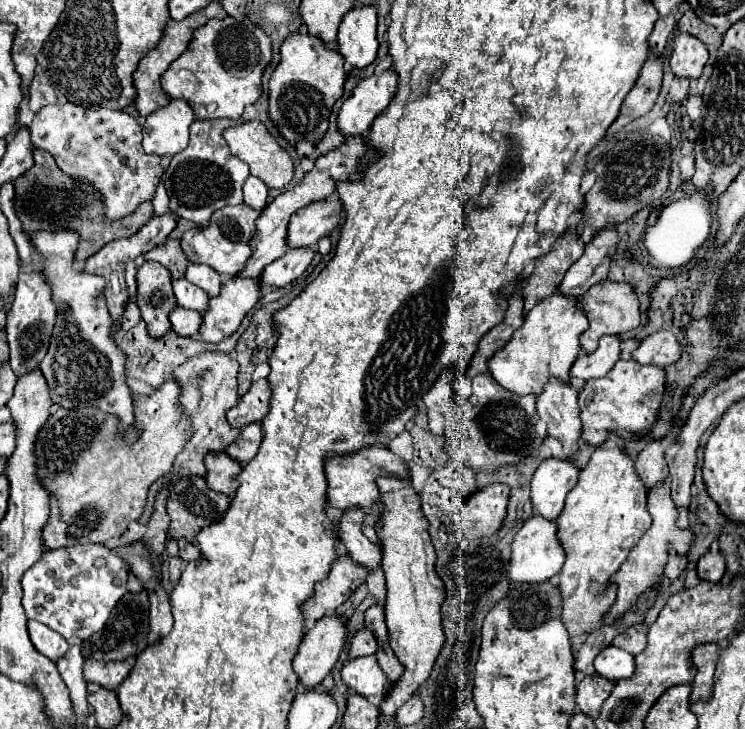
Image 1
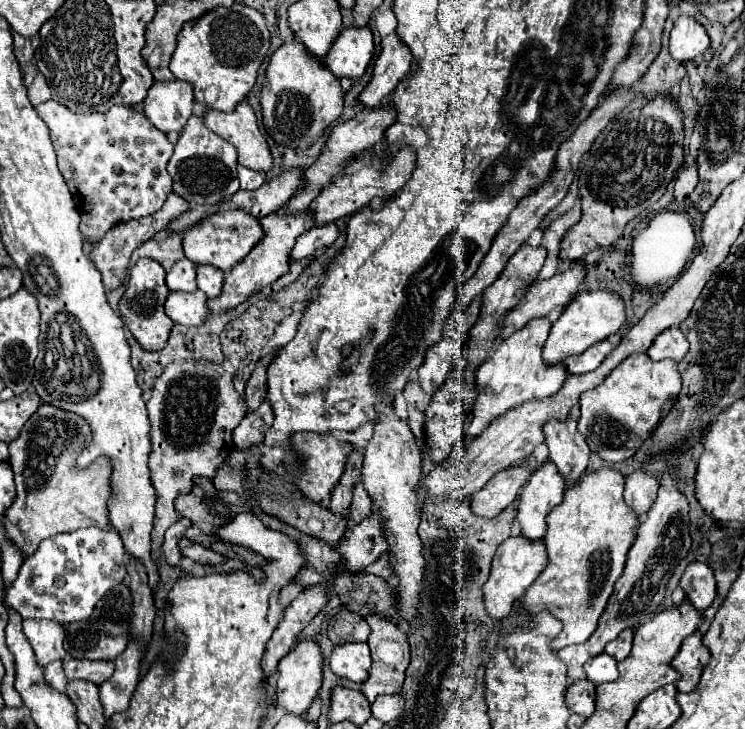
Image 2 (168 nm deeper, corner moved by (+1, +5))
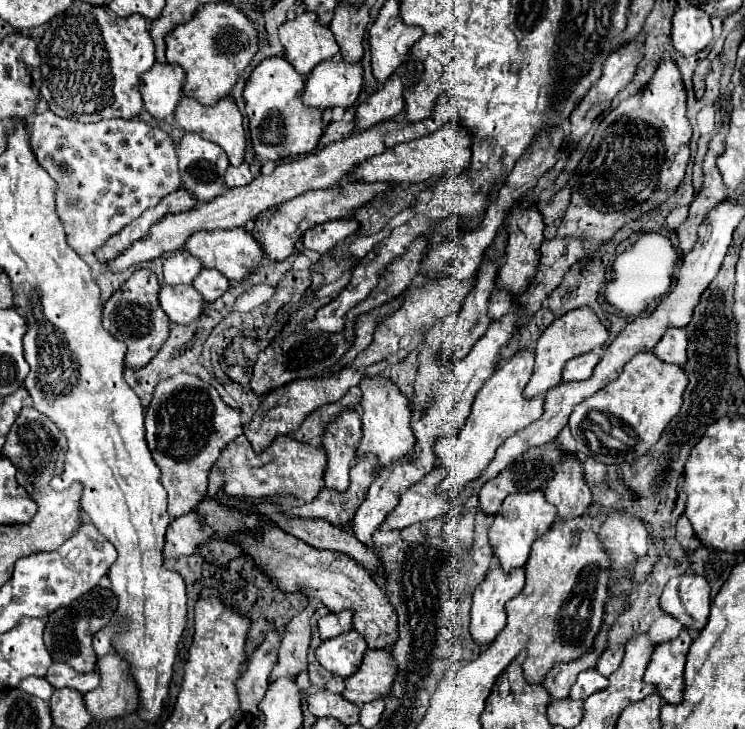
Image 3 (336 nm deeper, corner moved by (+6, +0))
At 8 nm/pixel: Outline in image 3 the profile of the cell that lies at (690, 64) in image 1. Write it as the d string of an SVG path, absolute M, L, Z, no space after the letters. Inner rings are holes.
M696 6L680 8L672 16L672 48L682 56L692 56L712 42L708 14Z

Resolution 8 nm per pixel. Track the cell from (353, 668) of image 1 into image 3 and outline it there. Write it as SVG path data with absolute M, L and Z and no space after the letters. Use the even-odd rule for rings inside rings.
M350 630L346 634L338 634L330 640L324 640L316 650L316 658L334 676L346 678L358 670L364 652L364 638L356 630Z

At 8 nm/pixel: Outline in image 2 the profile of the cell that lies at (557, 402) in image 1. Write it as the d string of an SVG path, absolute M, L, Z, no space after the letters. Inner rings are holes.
M567 417L567 421L549 421L543 433L549 447L549 459L557 465L567 483L573 485L587 469L591 453L585 437L577 431L577 419Z

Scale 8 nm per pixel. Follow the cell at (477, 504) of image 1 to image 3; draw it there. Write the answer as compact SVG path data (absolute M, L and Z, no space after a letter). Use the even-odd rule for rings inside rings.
M558 440L550 442L550 444L542 444L542 446L532 446L530 450L526 450L522 456L518 456L506 470L502 470L502 474L498 474L496 478L488 480L480 492L478 492L478 502L484 514L496 514L504 502L504 498L508 494L516 494L516 492L532 492L532 490L544 490L546 482L554 476L554 466L558 466L564 456L568 452L560 446Z

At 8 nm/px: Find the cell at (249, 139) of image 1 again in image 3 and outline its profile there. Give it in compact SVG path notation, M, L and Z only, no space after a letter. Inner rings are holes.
M224 96L218 100L214 106L204 106L198 100L192 98L182 98L174 110L174 122L184 130L184 132L194 132L202 136L204 140L210 140L218 144L226 154L232 166L238 166L238 162L244 160L244 148L246 148L246 138L244 138L244 128L242 128L242 114L238 112L238 106L232 96Z

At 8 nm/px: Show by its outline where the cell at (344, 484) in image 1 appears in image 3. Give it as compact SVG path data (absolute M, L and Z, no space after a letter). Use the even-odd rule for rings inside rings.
M238 436L234 442L226 444L222 454L214 464L214 472L220 476L220 488L228 496L248 496L248 498L262 498L262 496L282 496L292 494L304 502L314 500L314 496L322 488L326 468L326 452L318 446L308 446L296 442L290 436L276 436L272 444L264 452L254 452L246 436Z

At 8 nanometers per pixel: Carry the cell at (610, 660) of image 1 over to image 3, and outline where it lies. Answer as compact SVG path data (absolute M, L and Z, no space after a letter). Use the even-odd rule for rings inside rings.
M584 670L582 674L578 674L578 680L570 690L570 698L572 700L584 700L594 692L604 690L606 686L608 686L608 678L600 676L596 670Z

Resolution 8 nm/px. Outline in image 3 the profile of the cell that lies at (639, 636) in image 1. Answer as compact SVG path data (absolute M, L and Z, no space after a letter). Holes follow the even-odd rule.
M612 646L612 648L606 648L600 658L598 658L598 664L596 664L596 670L602 674L602 676L610 676L614 670L618 670L620 662L622 662L622 656L624 656L624 646Z

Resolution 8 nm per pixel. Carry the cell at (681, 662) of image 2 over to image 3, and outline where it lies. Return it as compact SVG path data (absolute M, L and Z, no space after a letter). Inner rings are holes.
M682 630L676 640L658 644L648 662L644 682L656 684L658 694L668 704L682 702L684 664L686 664L686 654L690 650L690 644L692 644L690 632Z

